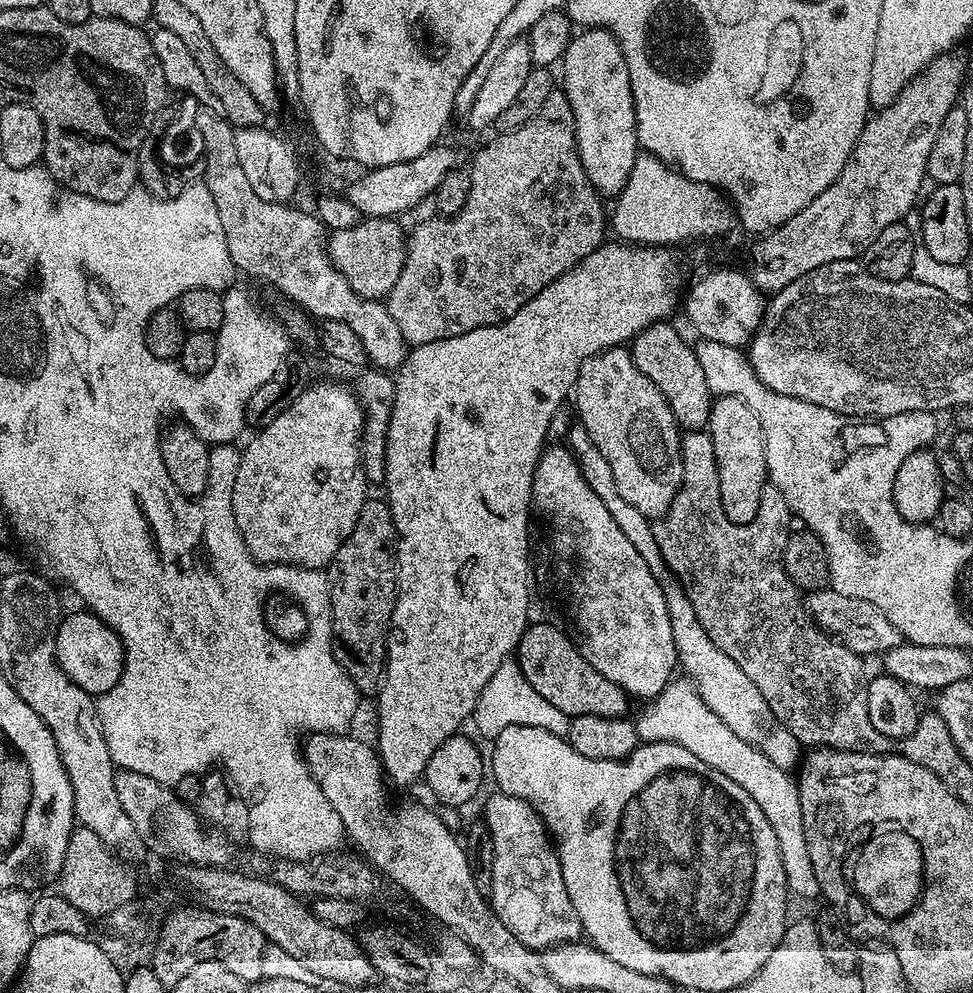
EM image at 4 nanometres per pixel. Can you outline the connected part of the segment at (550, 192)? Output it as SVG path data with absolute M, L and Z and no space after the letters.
M554 90L550 94L550 98L546 98L546 102L542 102L542 110L538 114L534 114L534 118L530 118L530 122L511 130L501 131L496 135L500 136L494 137L489 144L482 145L472 160L470 198L466 198L466 206L462 206L460 213L451 218L424 220L413 232L411 229L410 235L407 237L402 274L398 278L398 282L394 282L394 290L390 290L390 294L386 297L386 303L390 318L394 318L394 322L398 322L398 330L402 330L402 338L410 346L438 342L442 338L454 338L458 334L466 334L470 330L494 326L503 320L508 320L514 314L518 314L518 310L522 310L522 306L526 306L526 302L530 302L530 298L534 298L543 288L550 286L550 282L554 282L559 276L566 274L571 268L575 268L582 262L582 258L586 258L586 254L590 254L595 248L605 243L605 201L590 182L590 178L582 166L582 158L578 154L576 145L574 110L564 91Z

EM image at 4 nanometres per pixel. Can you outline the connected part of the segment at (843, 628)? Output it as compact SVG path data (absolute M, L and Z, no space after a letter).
M830 586L820 588L817 592L807 593L806 607L813 624L818 625L828 635L841 640L847 648L861 658L879 657L886 650L902 642L898 626L894 626L894 622L890 622L890 618L886 618L886 614L882 614L878 606L862 598L850 598L846 594L838 594L838 590Z

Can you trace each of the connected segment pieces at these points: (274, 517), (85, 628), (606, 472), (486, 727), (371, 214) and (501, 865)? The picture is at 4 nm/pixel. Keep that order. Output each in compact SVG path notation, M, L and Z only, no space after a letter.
M320 380L309 383L308 389L302 393L274 422L270 422L264 428L255 433L256 436L249 442L238 456L236 465L236 477L234 478L234 498L230 507L234 510L234 518L237 519L240 537L246 542L253 561L262 564L292 564L295 568L327 569L332 563L334 554L338 554L339 547L350 537L362 514L363 504L370 492L368 477L364 475L364 461L360 455L360 445L364 434L364 411L360 405L360 398L351 387L344 384L335 384L332 380Z
M81 610L72 612L60 621L60 629L56 635L56 661L72 681L82 690L86 690L93 698L99 698L106 690L110 690L124 673L124 647L118 634L106 622L102 622L94 612Z
M576 422L571 425L566 435L566 446L578 462L578 470L582 470L586 486L590 486L594 494L598 494L600 501L606 505L606 510L610 510L610 518L614 518L618 530L622 530L622 534L630 538L634 550L642 554L642 562L650 566L650 574L654 574L654 578L662 586L662 594L666 598L666 614L670 614L670 630L674 630L676 658L682 672L684 668L683 675L691 679L706 706L710 706L710 710L714 710L714 714L718 714L718 718L722 718L722 722L726 722L726 726L730 726L730 730L734 730L738 738L762 750L762 754L766 754L766 758L770 758L774 766L785 770L792 770L795 764L797 767L802 760L802 746L794 738L794 734L790 734L790 730L786 730L786 726L782 726L782 722L774 718L774 710L766 706L766 698L762 698L758 686L754 686L754 682L750 682L750 678L742 674L738 662L734 662L730 654L722 654L722 650L714 646L706 630L702 630L702 622L698 622L698 614L694 614L694 606L688 595L680 581L672 575L658 550L656 534L649 517L644 516L642 510L634 510L634 506L630 506L630 502L626 502L622 494L618 494L618 485L610 471L610 462L602 458L602 450L594 446L594 442L586 434L584 424Z
M506 658L498 669L493 679L487 683L480 695L480 702L472 715L472 724L476 726L480 735L494 740L502 732L512 725L536 726L548 729L555 736L567 737L571 717L566 716L560 710L555 709L546 698L540 694L528 682L515 659Z
M444 142L437 143L436 147L426 150L426 154L418 154L418 158L410 158L410 162L394 162L390 166L378 166L361 171L361 176L353 184L349 183L346 188L346 198L354 210L360 212L364 218L393 218L403 217L403 212L408 212L411 208L416 208L424 199L431 197L436 191L436 187L455 168L461 167L460 152L456 148L447 148Z
M496 790L493 796L484 804L484 813L482 819L487 824L492 841L494 842L494 858L492 859L492 890L490 893L490 903L496 912L496 917L502 922L502 926L506 926L506 930L510 930L510 934L514 934L514 938L518 938L518 942L522 942L527 948L533 950L547 950L557 944L571 944L579 941L582 936L580 927L580 919L578 918L578 910L574 910L574 902L570 902L570 894L566 894L566 882L562 882L562 866L560 865L560 855L556 853L554 841L547 828L544 827L544 820L530 805L522 798L514 798L510 794Z

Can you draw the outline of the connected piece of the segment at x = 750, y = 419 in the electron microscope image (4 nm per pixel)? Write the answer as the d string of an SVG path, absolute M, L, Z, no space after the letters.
M718 396L712 401L706 431L714 446L722 510L732 524L748 524L759 517L760 502L766 496L764 484L766 486L768 480L768 467L762 422L758 422L758 414L754 414L754 410L750 410L742 398Z

